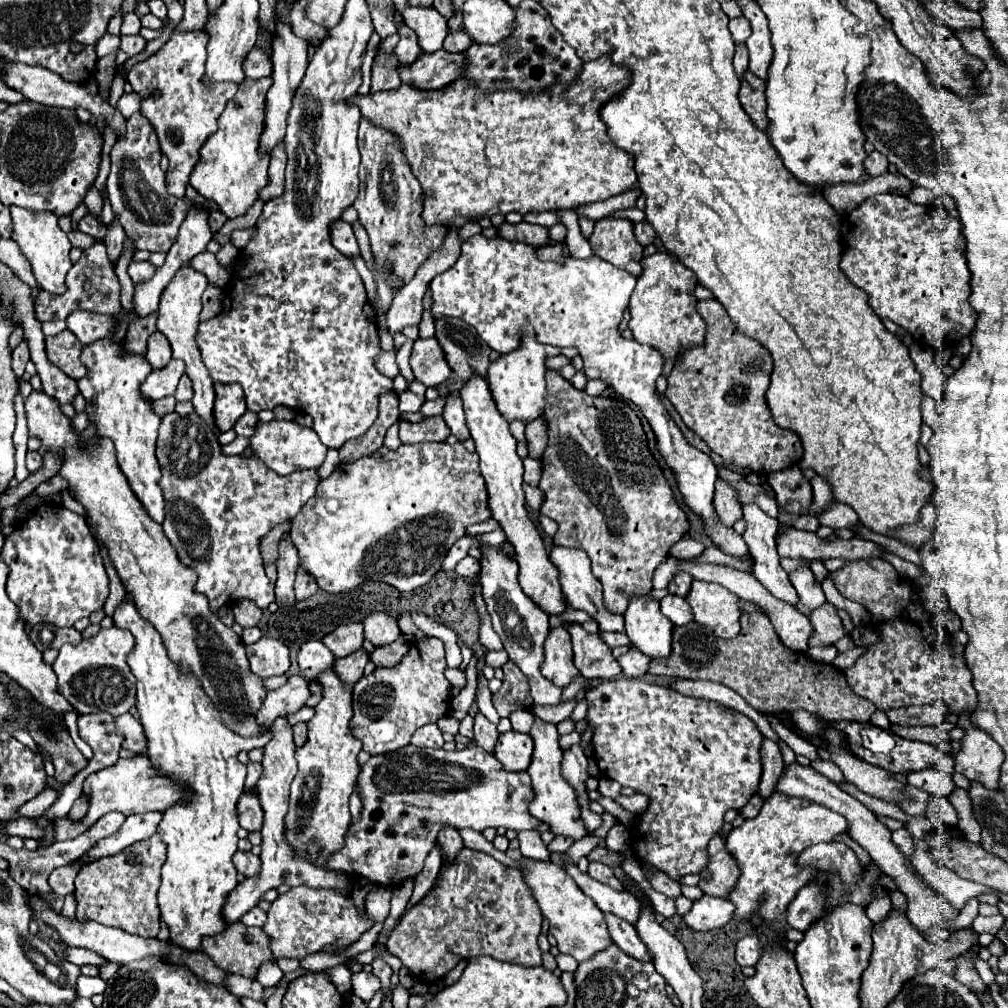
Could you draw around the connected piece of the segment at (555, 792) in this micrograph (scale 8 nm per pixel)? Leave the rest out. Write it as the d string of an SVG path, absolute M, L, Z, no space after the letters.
M534 718L534 726L530 730L530 736L534 740L534 754L532 754L532 764L528 768L528 774L532 778L532 786L534 786L534 794L536 794L532 804L530 804L530 814L534 818L550 824L550 830L554 834L572 836L574 840L580 840L582 836L586 836L586 828L584 828L584 822L580 818L580 806L576 800L576 792L560 774L562 748L558 742L560 734L556 730L556 724Z

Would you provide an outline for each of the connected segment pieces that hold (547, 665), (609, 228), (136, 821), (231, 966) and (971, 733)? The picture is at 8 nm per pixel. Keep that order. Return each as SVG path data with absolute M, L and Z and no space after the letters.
M558 624L550 628L548 638L544 642L544 664L542 672L548 676L556 686L568 686L572 678L578 674L574 660L572 660L572 644L568 636L570 624Z
M610 216L596 220L594 232L588 242L592 244L594 254L602 260L630 272L632 276L640 276L640 260L644 248L638 244L630 220Z
M160 812L128 816L116 834L100 840L92 850L88 850L88 858L98 860L104 856L114 856L120 850L124 850L126 846L132 846L134 842L140 842L140 840L154 836L160 820L162 820Z
M240 922L230 924L224 932L202 938L202 952L206 952L218 968L240 976L254 978L256 968L272 960L268 936L262 928L248 928Z
M962 714L962 716L958 718L958 728L964 730L964 738L960 740L960 744L962 744L960 752L954 756L956 772L964 774L968 780L978 780L978 782L982 782L984 786L996 790L996 788L998 788L998 772L1000 772L1000 766L1002 766L1002 762L1004 762L1004 752L1002 752L1002 748L996 744L996 740L994 740L990 734L982 732L980 728L976 728L976 726L970 722L970 718L968 718L966 714Z

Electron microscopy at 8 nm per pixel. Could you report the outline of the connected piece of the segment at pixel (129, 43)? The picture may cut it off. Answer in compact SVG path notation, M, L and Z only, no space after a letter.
M136 34L136 36L122 36L122 50L128 56L140 54L144 50L144 46L146 46L146 40L140 34Z

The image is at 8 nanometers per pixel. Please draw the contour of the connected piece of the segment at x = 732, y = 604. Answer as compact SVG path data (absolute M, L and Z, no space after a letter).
M694 580L686 602L692 606L694 622L712 628L718 638L734 638L736 632L740 632L740 608L736 598L736 594L720 584Z

